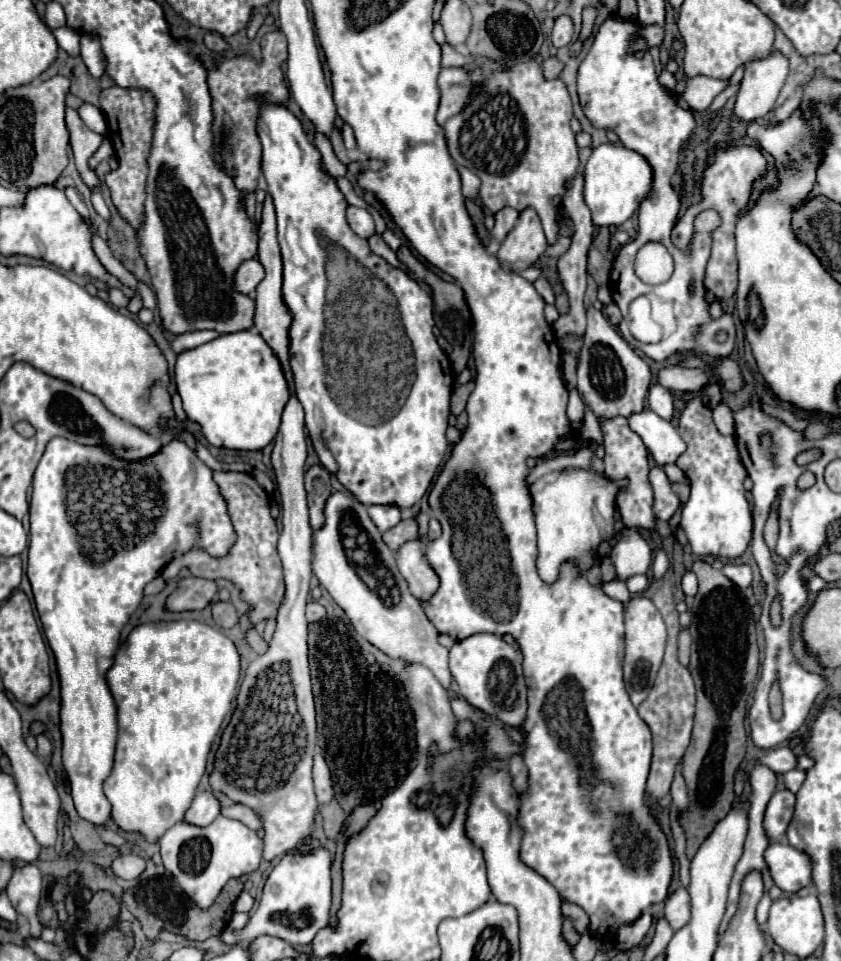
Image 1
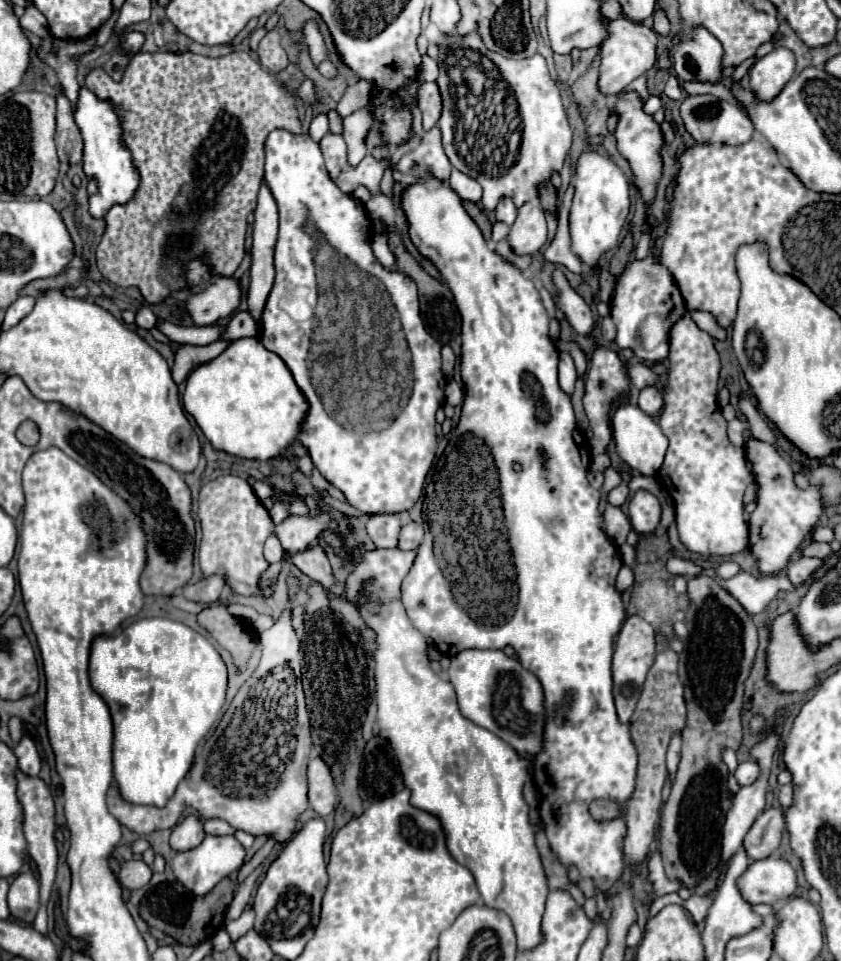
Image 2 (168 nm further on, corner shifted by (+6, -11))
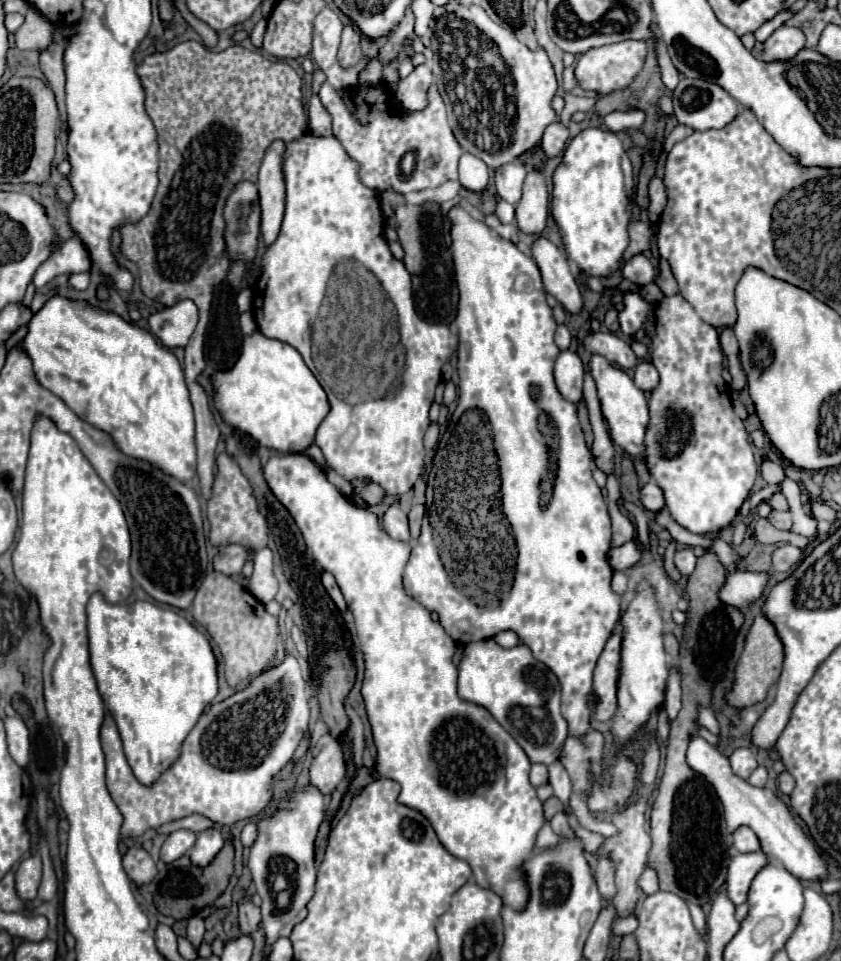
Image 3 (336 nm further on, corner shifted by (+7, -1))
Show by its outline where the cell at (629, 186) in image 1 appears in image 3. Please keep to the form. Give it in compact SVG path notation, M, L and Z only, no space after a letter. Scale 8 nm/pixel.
M584 129L578 133L568 149L564 151L562 163L554 171L554 197L552 197L552 215L560 227L568 259L572 259L582 273L608 277L618 269L620 257L628 245L628 223L630 223L630 195L632 195L632 165L612 131L604 129Z

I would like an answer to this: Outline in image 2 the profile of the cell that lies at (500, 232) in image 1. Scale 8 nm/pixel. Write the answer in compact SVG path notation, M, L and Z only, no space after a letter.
M509 197L501 199L497 209L495 209L495 215L497 215L497 221L503 221L503 223L511 225L515 221L515 217L517 217L517 207L515 207L513 199L509 199Z

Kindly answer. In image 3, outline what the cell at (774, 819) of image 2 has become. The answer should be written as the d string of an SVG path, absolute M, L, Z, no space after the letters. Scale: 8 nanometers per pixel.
M746 827L736 829L734 835L732 835L732 839L734 839L734 847L736 847L738 851L742 851L742 853L760 851L760 841L758 841L756 833L750 831L750 829L746 829Z

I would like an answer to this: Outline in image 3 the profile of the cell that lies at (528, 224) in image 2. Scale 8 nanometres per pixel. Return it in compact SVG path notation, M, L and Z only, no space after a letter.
M530 171L524 181L522 199L516 205L518 231L528 235L540 235L548 219L548 191L542 171Z

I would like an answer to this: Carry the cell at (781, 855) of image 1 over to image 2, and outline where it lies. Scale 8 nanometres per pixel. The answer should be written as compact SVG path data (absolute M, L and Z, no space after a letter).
M767 857L761 861L751 861L745 875L737 879L741 895L749 903L775 903L787 899L797 889L797 877L793 867L779 857Z

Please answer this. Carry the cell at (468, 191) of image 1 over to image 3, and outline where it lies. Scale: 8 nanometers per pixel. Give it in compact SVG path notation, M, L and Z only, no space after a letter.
M462 153L460 165L458 165L458 181L462 187L470 191L482 191L488 183L488 177L490 177L490 171L484 165L484 161L480 161L470 153Z

